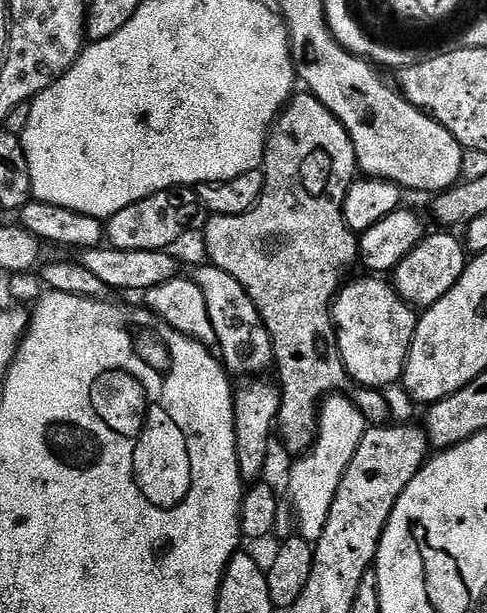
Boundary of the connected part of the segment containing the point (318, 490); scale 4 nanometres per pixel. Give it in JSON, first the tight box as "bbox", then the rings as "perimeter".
{"bbox":[290,393,368,541],"perimeter":[[[335,393],[322,400],[318,412],[318,435],[309,451],[297,456],[290,467],[290,507],[294,510],[297,534],[301,538],[316,541],[324,533],[340,481],[352,457],[356,457],[356,449],[367,430],[368,420],[349,394]]]}

